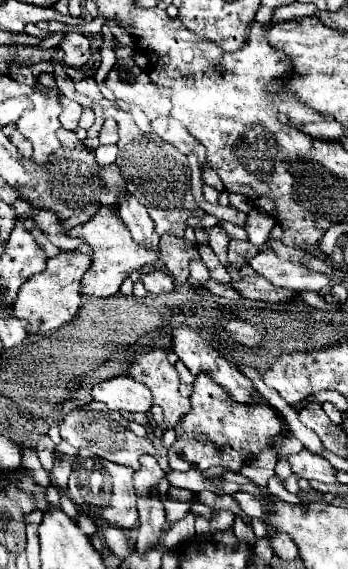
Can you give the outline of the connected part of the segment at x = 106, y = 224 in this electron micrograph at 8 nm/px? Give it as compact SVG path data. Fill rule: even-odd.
M99 208L97 214L89 222L85 222L81 226L75 226L67 234L71 238L83 238L85 244L89 244L89 248L93 250L93 264L87 270L87 274L83 276L83 282L81 282L81 292L87 294L87 296L109 298L109 296L117 294L121 284L123 284L123 280L129 276L131 270L143 268L143 266L153 264L157 260L157 256L153 256L151 250L141 248L131 238L131 232L123 224L123 220L115 212L111 212L107 208Z

